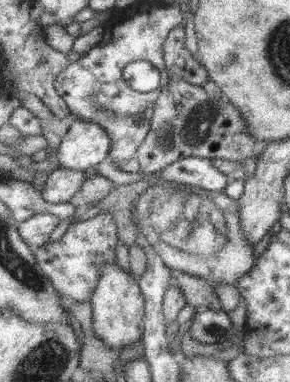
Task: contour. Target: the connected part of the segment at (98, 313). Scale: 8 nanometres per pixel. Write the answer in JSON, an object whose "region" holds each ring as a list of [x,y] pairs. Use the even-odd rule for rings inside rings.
{"region":[[[108,262],[104,266],[101,280],[95,295],[91,298],[92,304],[92,328],[97,337],[107,343],[113,350],[119,351],[131,344],[141,342],[146,329],[146,298],[143,295],[139,278],[129,274],[115,265],[116,262]]]}

